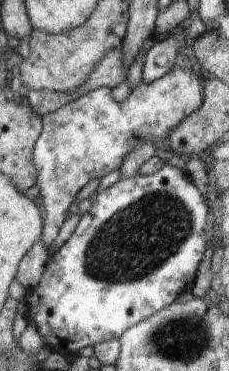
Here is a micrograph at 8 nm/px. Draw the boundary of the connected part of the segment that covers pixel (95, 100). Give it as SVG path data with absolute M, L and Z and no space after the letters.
M175 66L166 70L161 78L153 82L143 84L141 81L136 88L133 87L126 100L121 102L115 101L112 88L99 87L57 109L51 115L41 117L43 130L33 149L33 158L39 172L36 178L40 194L38 201L45 209L44 237L41 238L45 246L55 240L60 226L66 220L68 209L79 197L78 192L90 180L100 180L107 173L119 170L127 154L131 154L131 150L140 141L151 140L155 143L154 146L157 146L163 140L167 140L184 118L201 108L204 99L203 77L205 75L202 72L195 73L191 69Z

